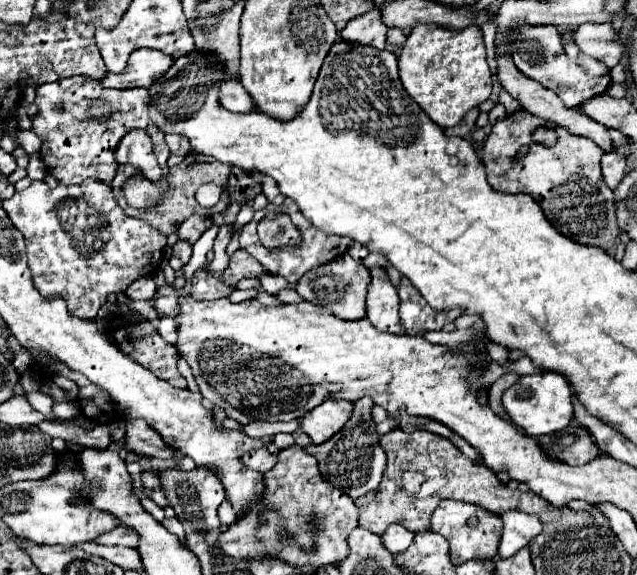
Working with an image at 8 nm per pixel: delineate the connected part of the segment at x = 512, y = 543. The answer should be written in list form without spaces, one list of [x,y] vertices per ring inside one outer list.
[[[509,511],[503,513],[501,517],[503,517],[503,533],[499,537],[497,549],[497,555],[501,559],[513,557],[519,549],[529,545],[529,541],[541,533],[541,523],[537,517],[519,511]]]

